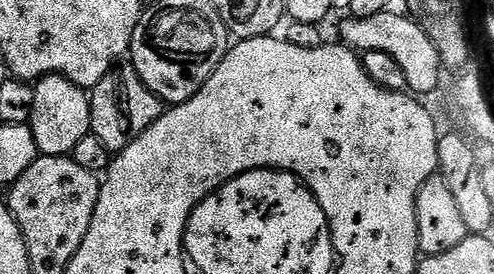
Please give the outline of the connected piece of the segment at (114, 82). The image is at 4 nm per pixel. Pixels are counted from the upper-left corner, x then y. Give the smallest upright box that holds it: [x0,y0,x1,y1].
[89,62,164,154]

